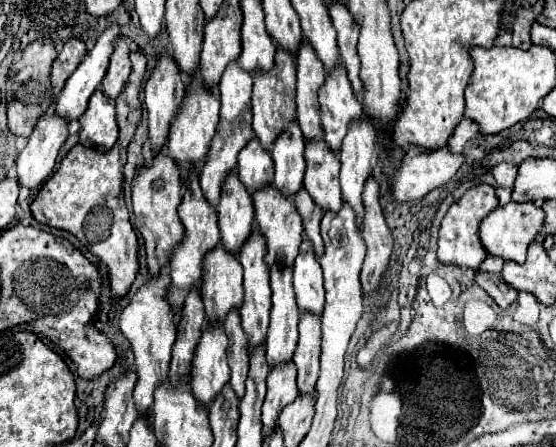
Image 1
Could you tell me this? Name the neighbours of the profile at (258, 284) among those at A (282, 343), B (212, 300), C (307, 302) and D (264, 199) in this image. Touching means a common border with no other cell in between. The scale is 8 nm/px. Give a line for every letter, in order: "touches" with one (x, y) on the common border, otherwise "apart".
A: touches (271, 304)
B: touches (242, 279)
C: apart
D: touches (266, 245)

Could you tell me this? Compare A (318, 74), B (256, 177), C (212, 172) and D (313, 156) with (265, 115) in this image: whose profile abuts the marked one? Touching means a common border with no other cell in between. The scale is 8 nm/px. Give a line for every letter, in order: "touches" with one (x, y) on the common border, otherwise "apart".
A: touches (295, 86)
B: touches (261, 143)
C: touches (250, 104)
D: apart

